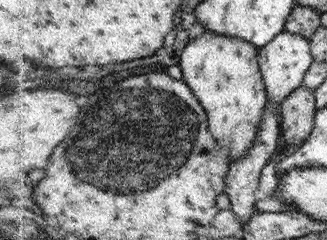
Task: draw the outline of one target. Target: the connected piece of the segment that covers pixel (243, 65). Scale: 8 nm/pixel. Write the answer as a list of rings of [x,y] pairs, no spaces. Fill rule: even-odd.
[[[202,31],[190,40],[183,52],[183,80],[195,90],[196,96],[210,114],[211,132],[220,148],[232,152],[230,165],[254,148],[264,122],[267,108],[267,86],[260,64],[261,49],[244,38]]]

